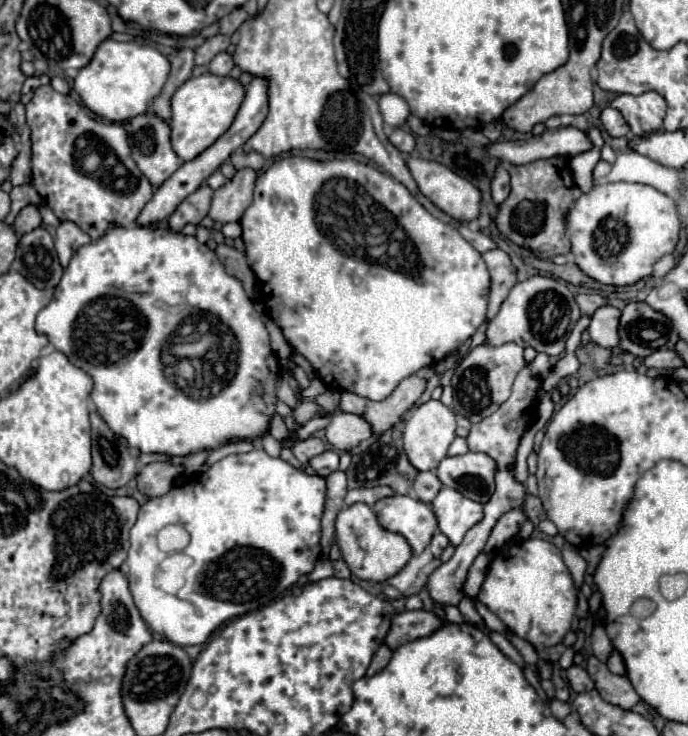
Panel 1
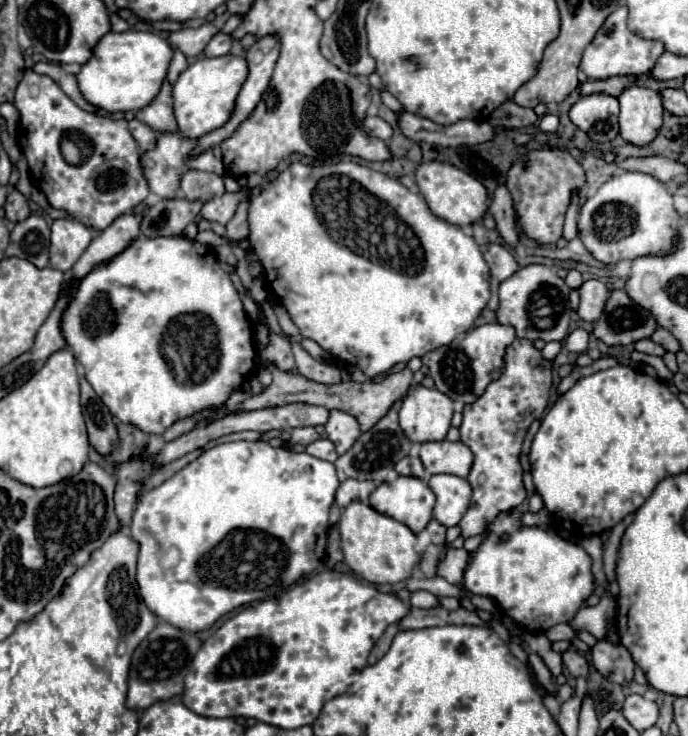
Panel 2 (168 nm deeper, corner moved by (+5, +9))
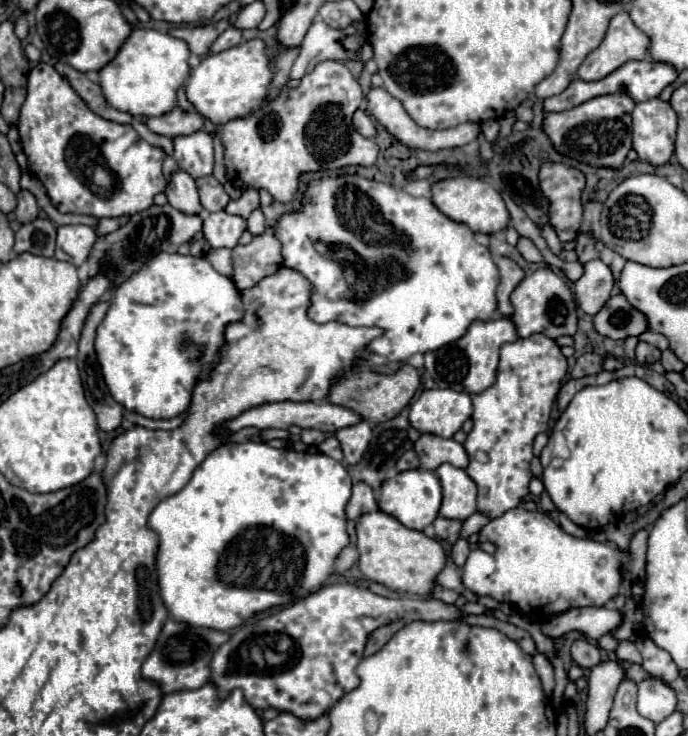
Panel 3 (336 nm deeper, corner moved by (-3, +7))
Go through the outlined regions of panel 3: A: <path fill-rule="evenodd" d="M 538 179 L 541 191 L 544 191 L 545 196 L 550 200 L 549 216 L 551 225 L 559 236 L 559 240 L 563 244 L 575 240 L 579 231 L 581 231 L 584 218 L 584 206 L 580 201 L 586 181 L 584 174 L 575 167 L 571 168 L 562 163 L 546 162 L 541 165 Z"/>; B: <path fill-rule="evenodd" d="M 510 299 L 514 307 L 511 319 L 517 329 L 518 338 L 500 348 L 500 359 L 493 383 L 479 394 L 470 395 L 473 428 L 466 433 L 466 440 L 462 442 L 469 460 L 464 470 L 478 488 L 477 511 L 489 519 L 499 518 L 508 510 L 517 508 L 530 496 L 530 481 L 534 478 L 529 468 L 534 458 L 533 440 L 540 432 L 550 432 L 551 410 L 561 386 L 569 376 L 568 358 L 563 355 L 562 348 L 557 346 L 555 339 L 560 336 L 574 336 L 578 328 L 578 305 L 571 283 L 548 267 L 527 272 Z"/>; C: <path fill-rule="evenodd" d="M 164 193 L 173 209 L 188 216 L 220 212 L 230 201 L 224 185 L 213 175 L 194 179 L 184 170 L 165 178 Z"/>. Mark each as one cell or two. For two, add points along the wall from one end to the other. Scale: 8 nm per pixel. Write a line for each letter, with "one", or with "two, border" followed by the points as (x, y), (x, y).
A: one
B: two, border (518, 337), (527, 337), (532, 333), (540, 332), (554, 339)
C: two, border (196, 179), (195, 184), (204, 211)

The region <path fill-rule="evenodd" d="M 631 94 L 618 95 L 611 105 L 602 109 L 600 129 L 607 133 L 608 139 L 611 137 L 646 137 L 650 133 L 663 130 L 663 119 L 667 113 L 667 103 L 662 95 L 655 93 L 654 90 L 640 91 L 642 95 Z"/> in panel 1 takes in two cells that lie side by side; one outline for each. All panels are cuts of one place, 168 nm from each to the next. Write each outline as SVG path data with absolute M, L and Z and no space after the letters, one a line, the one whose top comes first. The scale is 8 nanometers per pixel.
M654 90L640 91L642 95L631 94L618 95L611 101L611 107L618 109L624 120L630 126L630 137L646 137L650 133L663 130L663 119L667 113L667 103L662 95L655 93Z
M608 106L605 109L602 109L602 113L600 113L600 121L602 122L602 126L600 129L607 133L608 139L611 137L630 137L630 126L622 117L622 114L618 111L618 109Z

